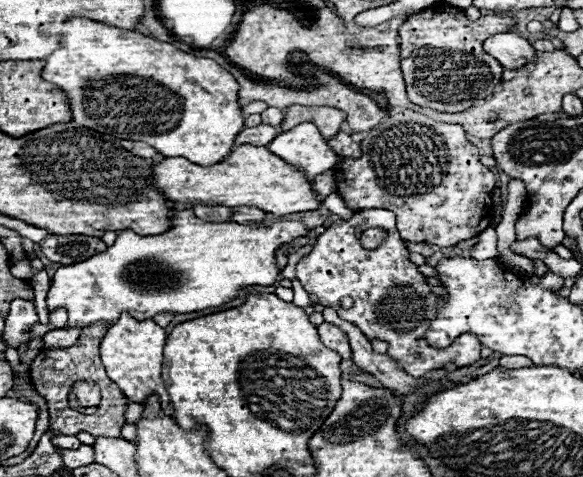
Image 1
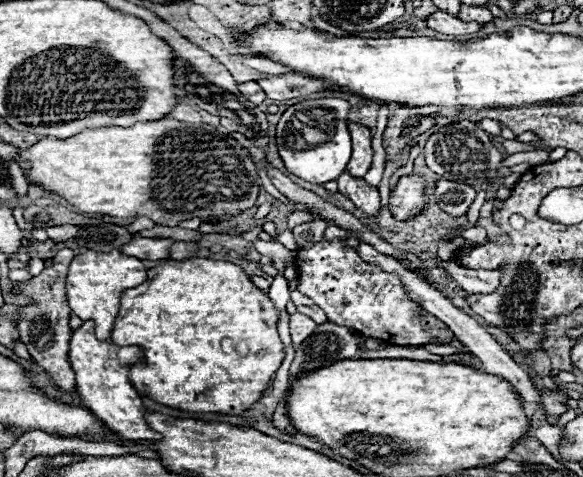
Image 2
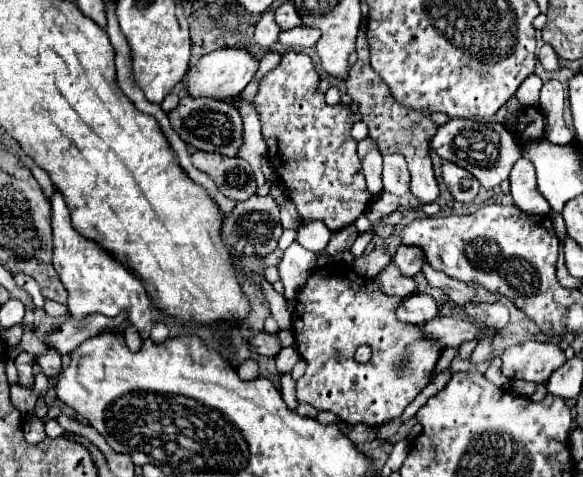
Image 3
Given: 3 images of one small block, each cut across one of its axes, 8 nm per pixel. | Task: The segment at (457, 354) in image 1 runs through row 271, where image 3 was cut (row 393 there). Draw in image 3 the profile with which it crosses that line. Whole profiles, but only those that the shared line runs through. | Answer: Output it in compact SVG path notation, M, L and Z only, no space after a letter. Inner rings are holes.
M336 262L336 266L318 268L308 278L306 286L298 292L292 312L298 352L308 362L304 376L296 382L298 400L312 404L316 410L334 412L348 424L368 424L376 428L398 418L404 408L416 398L416 394L430 382L432 370L442 350L438 344L422 338L418 326L404 324L396 318L394 310L400 300L400 296L382 294L374 280L356 276L352 266L348 264ZM360 344L368 344L372 348L372 358L366 364L358 364L354 360L354 352Z

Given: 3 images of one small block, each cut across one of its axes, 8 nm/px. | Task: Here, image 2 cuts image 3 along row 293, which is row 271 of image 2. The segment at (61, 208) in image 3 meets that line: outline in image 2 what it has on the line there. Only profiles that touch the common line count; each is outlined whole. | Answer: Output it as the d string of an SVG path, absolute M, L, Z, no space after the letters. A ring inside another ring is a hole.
M86 250L70 262L66 276L66 298L72 312L82 320L94 320L96 336L108 340L116 312L120 308L122 292L128 288L136 288L144 280L146 280L146 268L138 258L126 256L120 250L112 250L112 252Z

